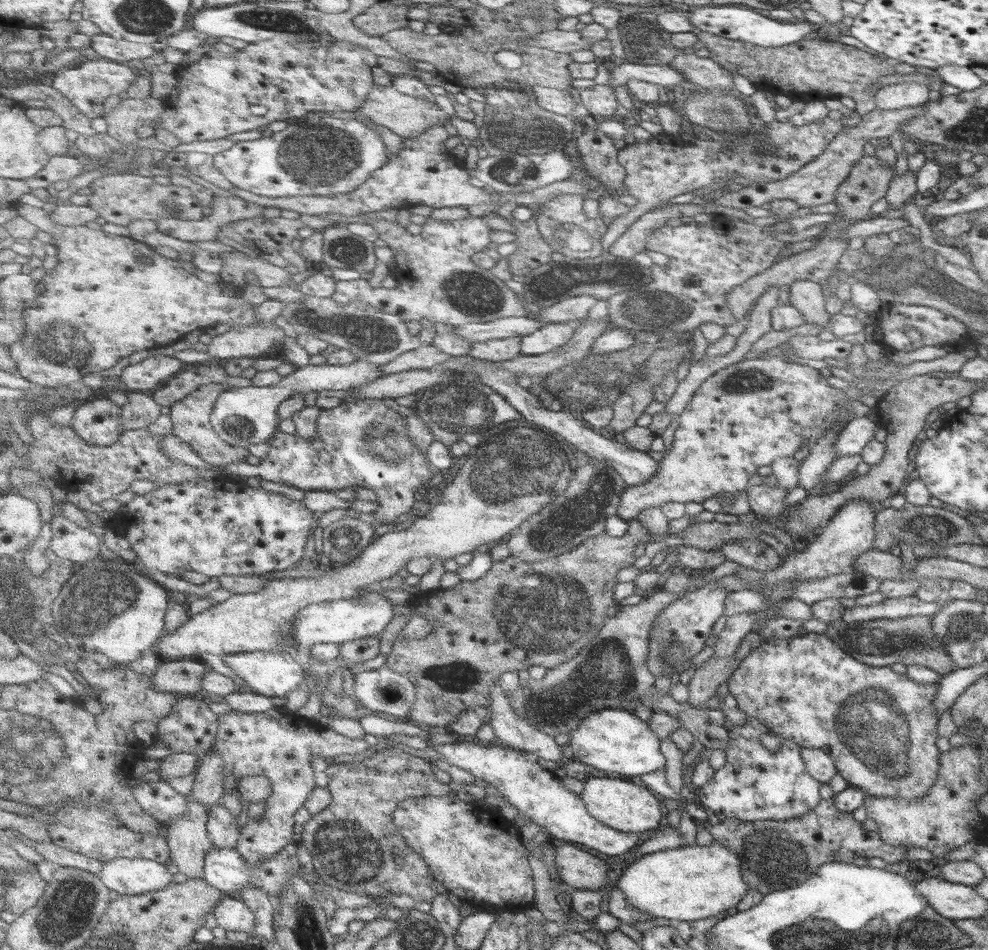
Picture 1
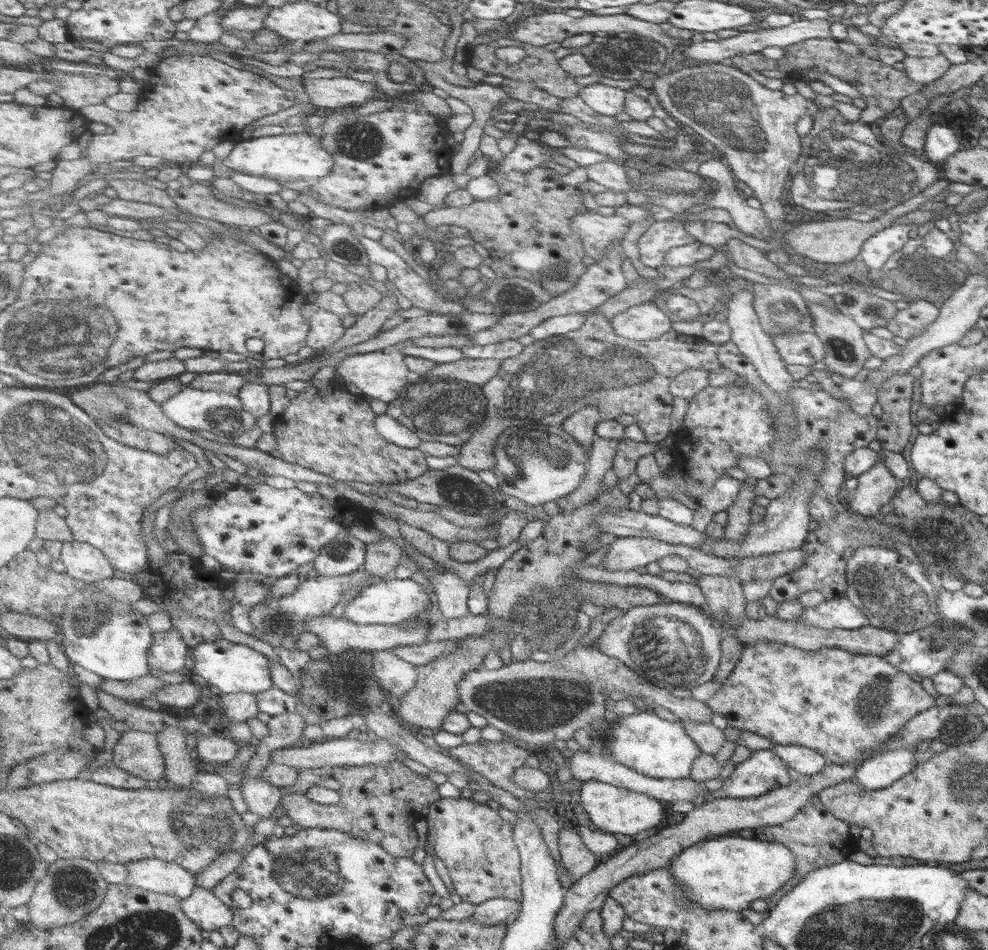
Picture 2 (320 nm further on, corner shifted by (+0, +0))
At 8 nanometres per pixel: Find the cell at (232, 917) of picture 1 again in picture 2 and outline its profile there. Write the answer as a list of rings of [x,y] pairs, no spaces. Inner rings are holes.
[[[196,887],[194,894],[181,903],[186,914],[208,931],[230,926],[235,919],[234,911],[213,890],[204,887]]]

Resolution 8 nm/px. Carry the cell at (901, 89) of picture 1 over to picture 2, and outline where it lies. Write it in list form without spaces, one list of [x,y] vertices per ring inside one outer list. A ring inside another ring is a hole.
[[[943,54],[931,57],[904,57],[903,64],[907,78],[920,84],[938,80],[952,65]]]

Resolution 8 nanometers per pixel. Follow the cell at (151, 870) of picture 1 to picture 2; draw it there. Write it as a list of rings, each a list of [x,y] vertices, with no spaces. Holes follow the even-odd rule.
[[[144,859],[128,866],[131,870],[130,884],[149,891],[178,895],[183,900],[190,898],[198,887],[197,875],[175,862]]]

